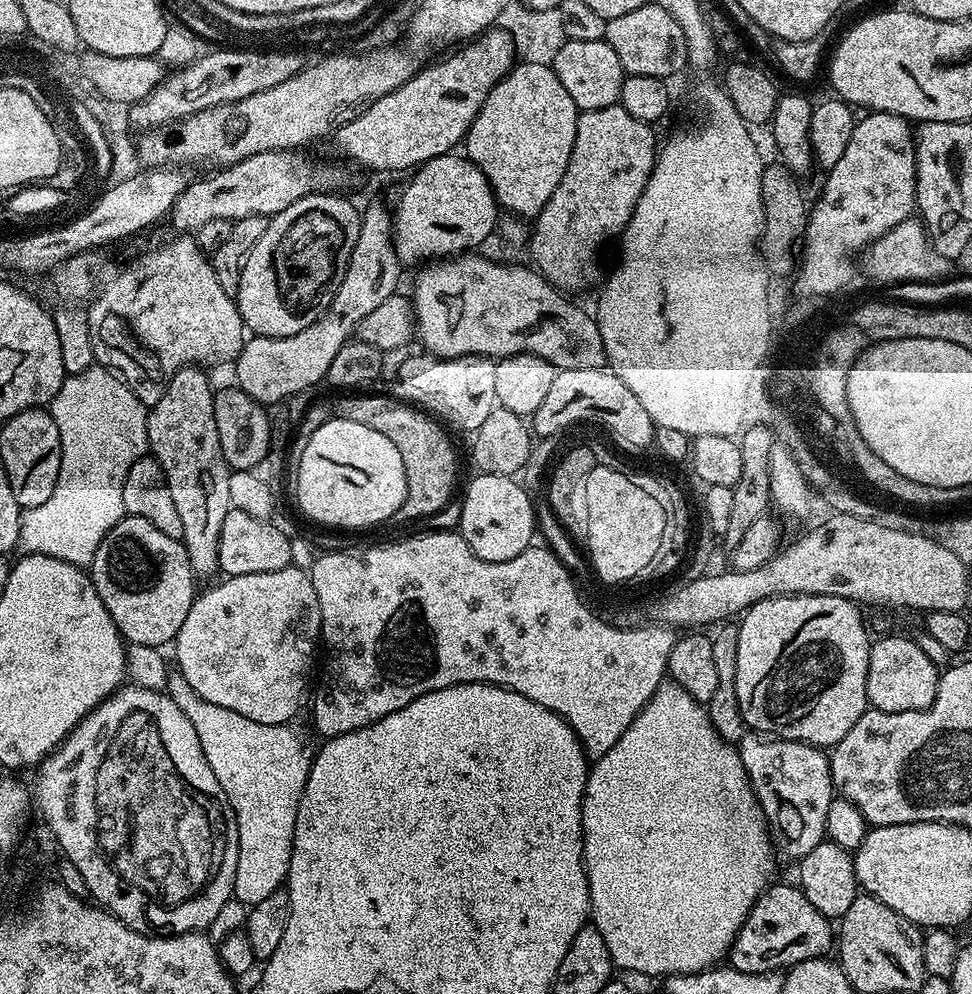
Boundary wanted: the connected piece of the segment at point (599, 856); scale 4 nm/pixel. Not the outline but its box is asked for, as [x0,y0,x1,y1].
[582,682,776,978]

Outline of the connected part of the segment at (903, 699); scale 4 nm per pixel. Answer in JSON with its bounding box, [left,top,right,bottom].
[866,636,941,712]

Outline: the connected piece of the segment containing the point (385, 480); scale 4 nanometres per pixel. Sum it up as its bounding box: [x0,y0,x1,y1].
[296,420,406,528]

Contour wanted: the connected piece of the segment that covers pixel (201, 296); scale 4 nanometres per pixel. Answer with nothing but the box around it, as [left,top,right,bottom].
[86,234,246,406]

